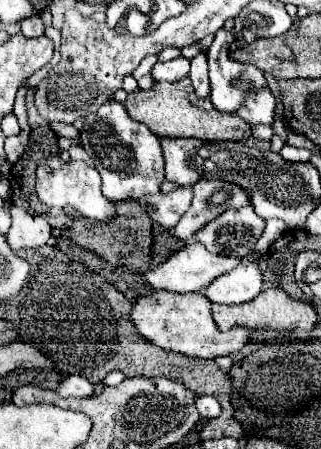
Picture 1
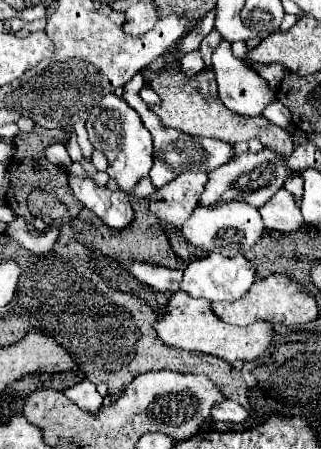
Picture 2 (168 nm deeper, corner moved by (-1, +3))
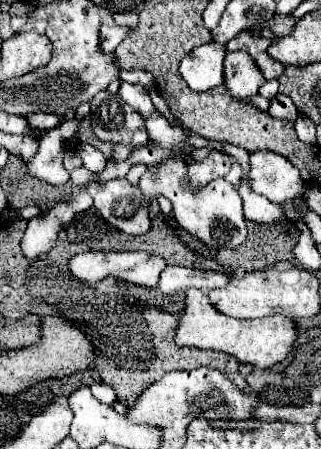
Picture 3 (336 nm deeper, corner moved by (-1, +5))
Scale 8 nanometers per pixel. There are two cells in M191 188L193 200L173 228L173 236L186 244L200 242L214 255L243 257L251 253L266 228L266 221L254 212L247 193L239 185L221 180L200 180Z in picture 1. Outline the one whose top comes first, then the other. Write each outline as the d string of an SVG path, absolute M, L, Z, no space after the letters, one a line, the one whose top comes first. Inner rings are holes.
M200 180L192 185L193 200L178 224L173 236L186 244L194 242L196 233L229 208L249 206L248 195L239 185L221 180Z
M252 205L229 208L212 222L204 225L204 228L196 233L194 241L202 243L214 255L243 257L254 250L254 244L258 242L265 228L266 221L254 212Z

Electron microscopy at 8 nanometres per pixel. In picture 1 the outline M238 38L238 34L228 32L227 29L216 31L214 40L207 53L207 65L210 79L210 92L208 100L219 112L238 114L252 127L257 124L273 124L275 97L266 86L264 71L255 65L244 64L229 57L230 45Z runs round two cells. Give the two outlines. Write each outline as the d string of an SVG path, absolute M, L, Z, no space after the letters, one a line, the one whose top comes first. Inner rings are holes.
M227 29L216 31L213 38L214 40L205 55L210 79L208 100L211 101L211 104L213 104L216 110L227 114L234 114L243 106L248 92L254 91L254 89L257 88L267 88L267 80L264 78L264 71L260 70L260 68L257 68L255 65L237 62L229 57L230 45L237 38L238 34L228 32Z
M257 88L248 92L243 106L236 114L252 127L257 124L273 124L275 97L269 88Z

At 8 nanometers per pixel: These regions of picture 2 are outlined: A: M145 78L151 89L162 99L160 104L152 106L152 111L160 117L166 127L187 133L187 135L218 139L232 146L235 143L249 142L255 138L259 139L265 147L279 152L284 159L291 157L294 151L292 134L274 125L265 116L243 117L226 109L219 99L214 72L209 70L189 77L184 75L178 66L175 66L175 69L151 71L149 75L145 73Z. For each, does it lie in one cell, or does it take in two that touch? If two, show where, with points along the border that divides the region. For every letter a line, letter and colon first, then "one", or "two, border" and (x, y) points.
A: one

